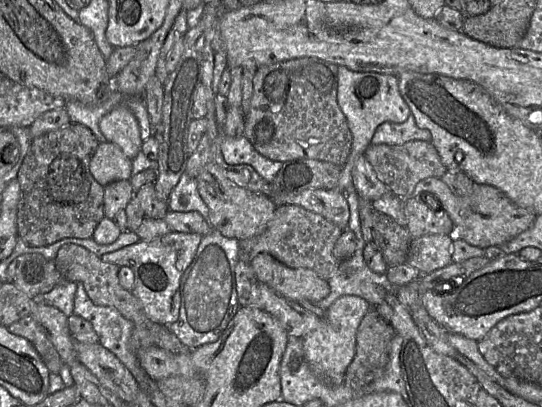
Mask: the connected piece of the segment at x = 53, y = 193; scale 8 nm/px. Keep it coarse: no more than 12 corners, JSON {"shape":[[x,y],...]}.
{"shape":[[80,123],[33,139],[18,172],[19,237],[90,239],[105,217]]}

